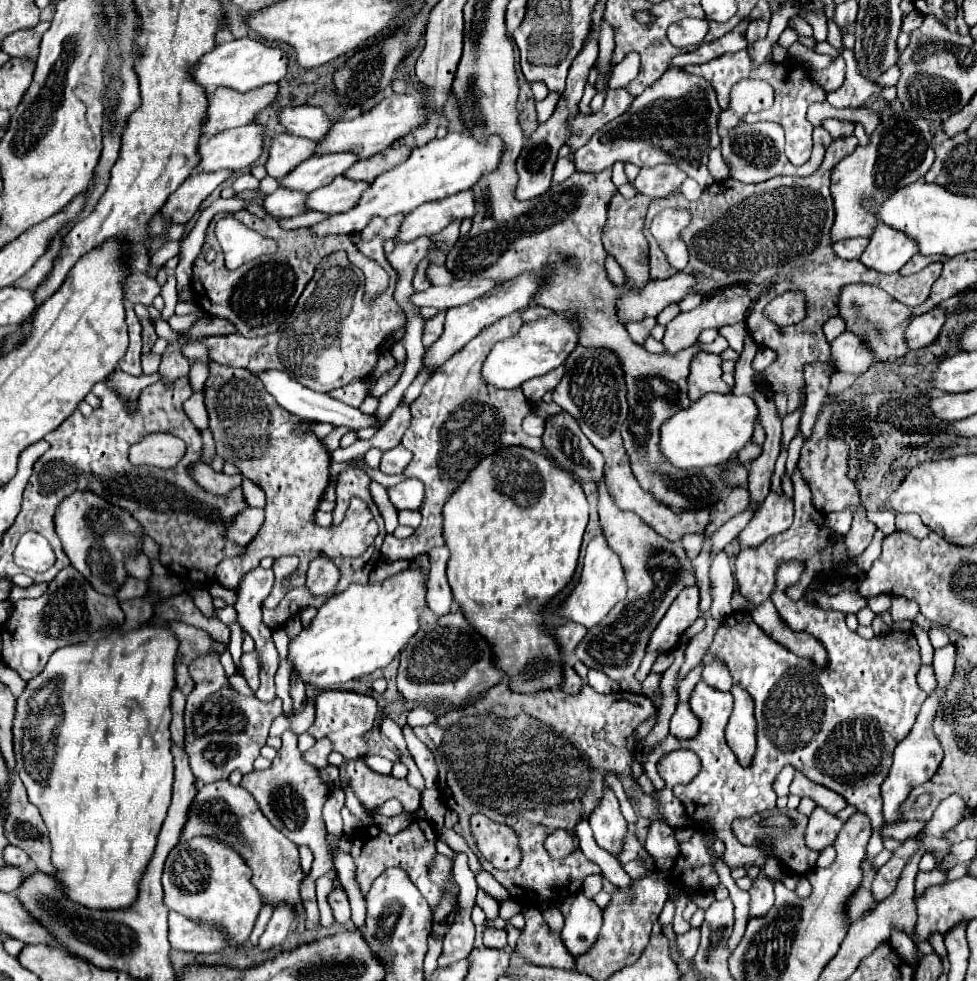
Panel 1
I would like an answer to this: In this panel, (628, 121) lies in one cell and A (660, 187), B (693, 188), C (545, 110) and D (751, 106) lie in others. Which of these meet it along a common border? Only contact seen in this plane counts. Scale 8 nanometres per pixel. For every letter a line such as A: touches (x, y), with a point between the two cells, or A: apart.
A: touches (667, 163)
B: touches (696, 181)
C: apart
D: touches (718, 121)

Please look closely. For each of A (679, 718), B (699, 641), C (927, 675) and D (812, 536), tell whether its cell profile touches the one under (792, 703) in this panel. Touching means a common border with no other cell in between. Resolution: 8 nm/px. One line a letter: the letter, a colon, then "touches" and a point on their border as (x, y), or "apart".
A: touches (697, 730)
B: touches (704, 655)
C: touches (918, 683)
D: touches (789, 584)

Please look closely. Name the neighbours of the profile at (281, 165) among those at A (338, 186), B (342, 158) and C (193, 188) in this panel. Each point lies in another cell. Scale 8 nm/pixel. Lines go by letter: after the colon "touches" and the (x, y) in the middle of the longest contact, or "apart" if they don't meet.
A: apart
B: touches (296, 165)
C: apart

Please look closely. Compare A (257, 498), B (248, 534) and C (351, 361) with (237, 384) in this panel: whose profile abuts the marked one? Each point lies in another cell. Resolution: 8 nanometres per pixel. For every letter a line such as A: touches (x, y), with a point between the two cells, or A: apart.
A: touches (259, 487)
B: touches (259, 528)
C: touches (233, 366)

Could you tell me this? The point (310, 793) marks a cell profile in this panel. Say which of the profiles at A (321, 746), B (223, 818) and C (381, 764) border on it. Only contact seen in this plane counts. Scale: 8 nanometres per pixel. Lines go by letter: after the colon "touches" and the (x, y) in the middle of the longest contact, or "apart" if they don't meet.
A: touches (308, 762)
B: touches (267, 817)
C: apart

